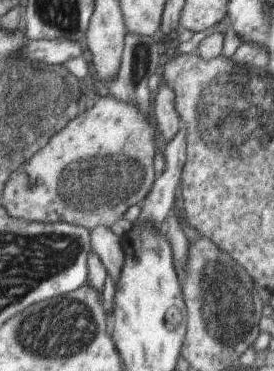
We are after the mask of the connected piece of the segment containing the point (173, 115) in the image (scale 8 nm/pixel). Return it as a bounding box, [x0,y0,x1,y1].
[154,80,181,143]

